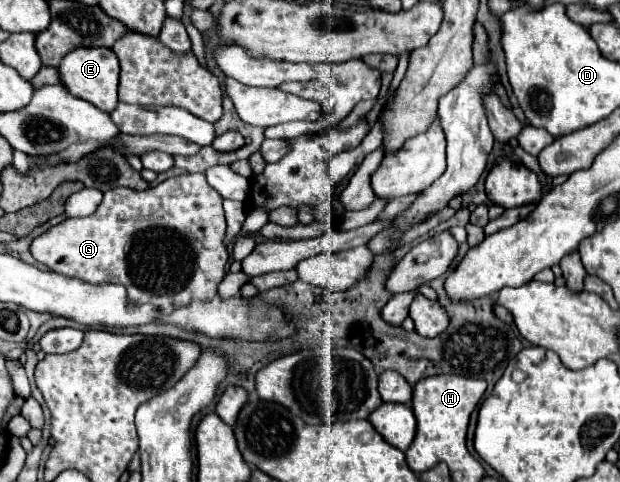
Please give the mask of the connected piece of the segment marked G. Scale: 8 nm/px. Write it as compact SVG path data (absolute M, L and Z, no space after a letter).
M186 173L166 179L146 191L130 191L126 187L110 189L98 211L82 219L66 219L48 229L32 243L32 255L50 271L80 277L88 283L122 283L134 303L154 303L160 311L172 311L194 299L212 299L218 283L224 279L228 249L224 247L226 219L222 195L214 191L202 173Z

